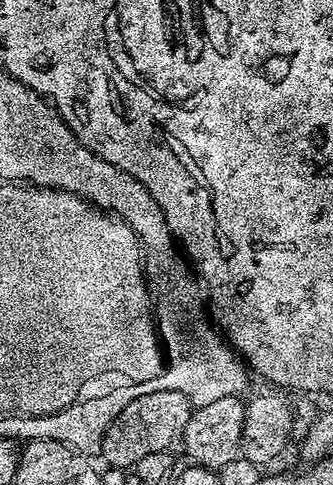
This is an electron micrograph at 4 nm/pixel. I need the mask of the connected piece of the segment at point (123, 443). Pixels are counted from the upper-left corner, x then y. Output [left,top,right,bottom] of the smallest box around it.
[100,390,190,464]

